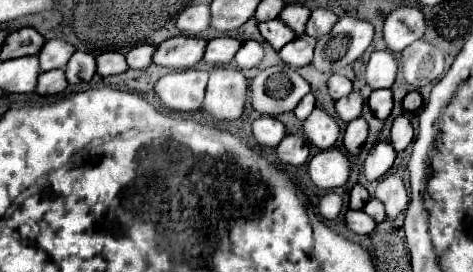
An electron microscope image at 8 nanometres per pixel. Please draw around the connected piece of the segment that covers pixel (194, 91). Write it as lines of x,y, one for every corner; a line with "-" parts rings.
189,68
159,78
153,90
167,108
179,112
191,112
201,108
205,86
207,86
207,72

